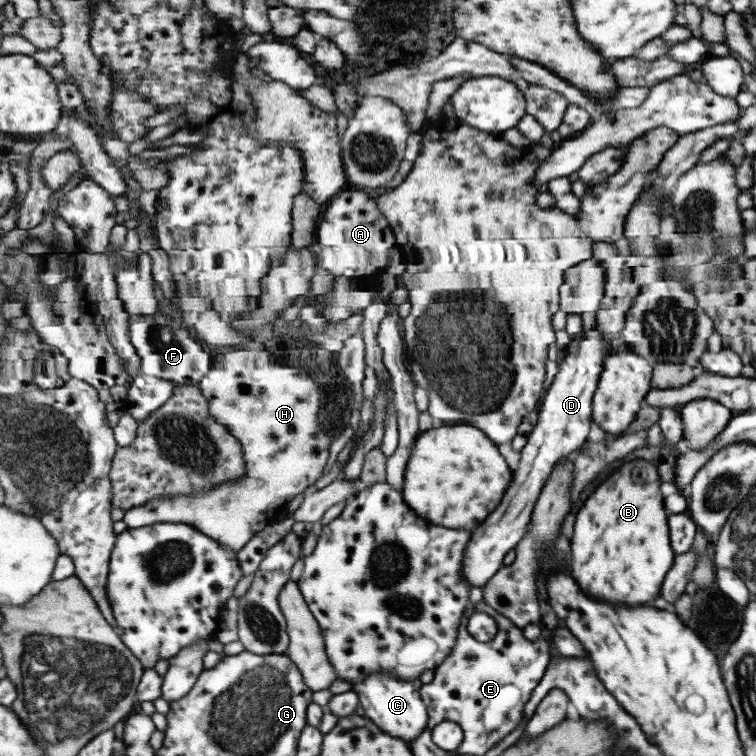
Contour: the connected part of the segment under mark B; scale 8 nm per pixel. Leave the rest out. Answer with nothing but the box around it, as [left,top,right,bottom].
[570,459,674,604]

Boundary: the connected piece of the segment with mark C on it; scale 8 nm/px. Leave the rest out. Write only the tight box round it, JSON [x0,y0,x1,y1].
[351,671,429,744]

